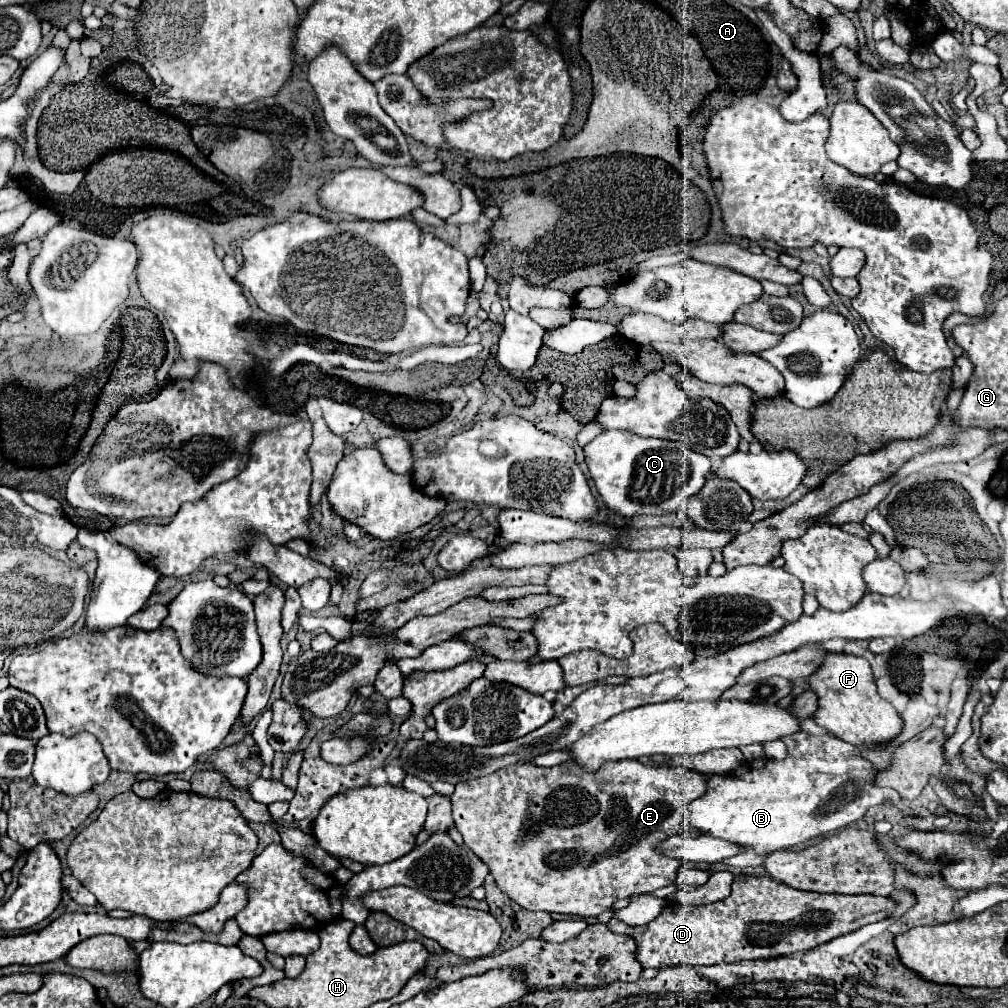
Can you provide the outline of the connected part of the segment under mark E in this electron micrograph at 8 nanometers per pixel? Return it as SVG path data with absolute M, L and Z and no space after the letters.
M611 761L611 765L603 765L599 773L561 773L559 765L555 767L537 767L533 763L517 763L509 765L505 769L499 769L491 775L477 777L471 781L461 781L455 785L455 793L451 795L453 803L453 819L455 827L463 835L465 845L489 867L497 887L523 905L523 909L529 911L547 911L547 913L563 913L563 915L579 915L579 917L597 917L603 911L609 911L615 901L639 893L651 893L659 887L675 883L675 873L681 867L683 861L679 859L669 859L669 857L659 857L655 853L655 841L663 841L663 837L669 837L673 833L687 833L687 835L697 835L695 829L687 829L683 823L683 815L687 811L687 805L695 799L701 797L707 789L707 777L705 773L687 769L687 767L655 767L655 765L645 765L641 761Z

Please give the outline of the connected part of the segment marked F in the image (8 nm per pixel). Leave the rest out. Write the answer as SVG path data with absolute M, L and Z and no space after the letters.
M827 649L823 663L813 675L807 677L807 685L817 695L817 711L811 715L811 719L855 747L889 741L891 737L897 737L899 729L903 727L895 707L887 699L879 697L871 665L863 657Z

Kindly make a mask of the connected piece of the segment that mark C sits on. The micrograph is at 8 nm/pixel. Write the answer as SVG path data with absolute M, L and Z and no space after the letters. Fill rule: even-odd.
M609 429L597 435L583 451L605 507L627 519L677 511L689 497L701 491L711 473L711 459L687 449L681 441L639 437L623 429Z

